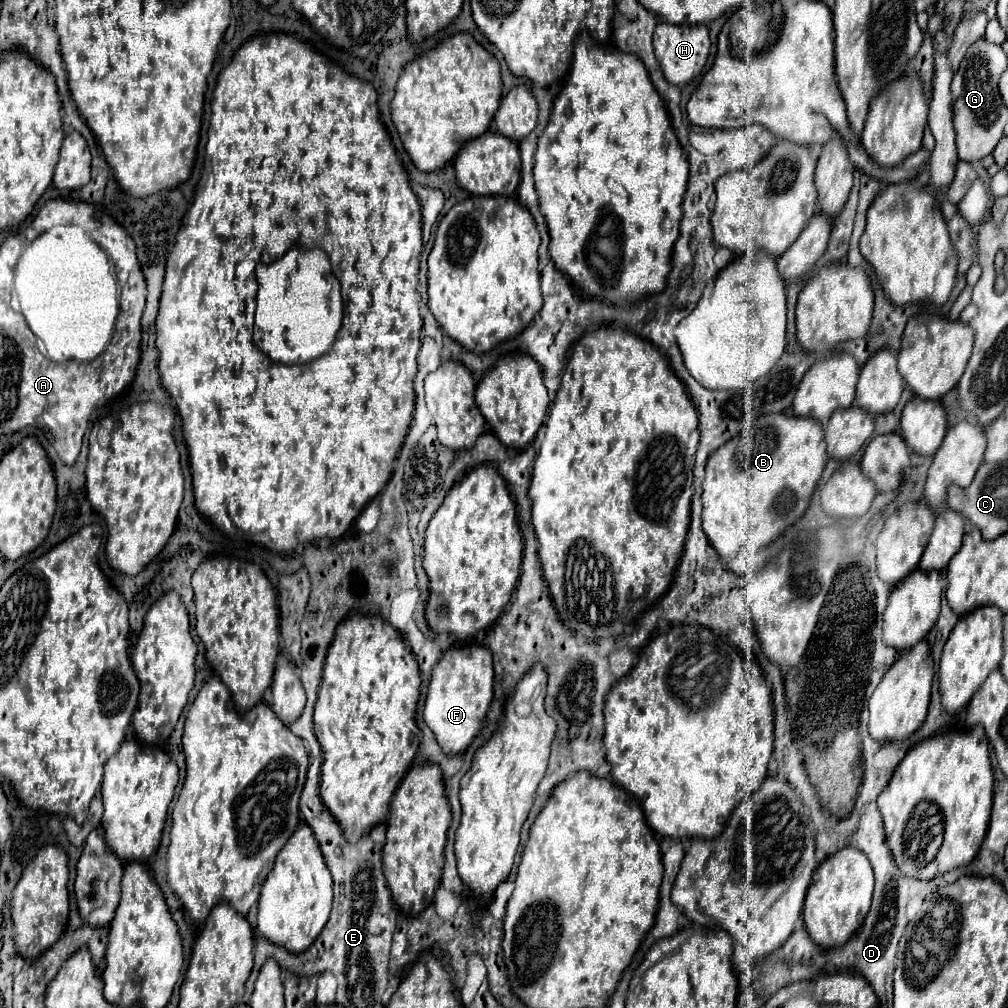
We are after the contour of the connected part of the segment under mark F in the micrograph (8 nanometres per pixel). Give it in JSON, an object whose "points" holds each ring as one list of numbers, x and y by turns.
{"points":[[456,645,442,655,442,659,432,669,424,721,436,735,436,741,446,755,450,757,458,755,470,747,474,737,484,727,492,697,494,697,492,653,484,645]]}

